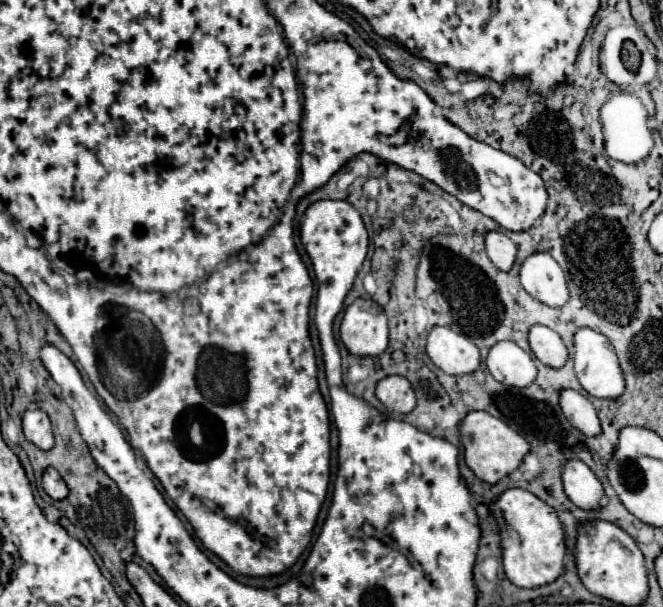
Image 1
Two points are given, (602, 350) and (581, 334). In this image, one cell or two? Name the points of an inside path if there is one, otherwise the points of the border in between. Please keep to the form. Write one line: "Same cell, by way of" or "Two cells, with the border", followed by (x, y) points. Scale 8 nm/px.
Same cell, by way of (592, 343)

